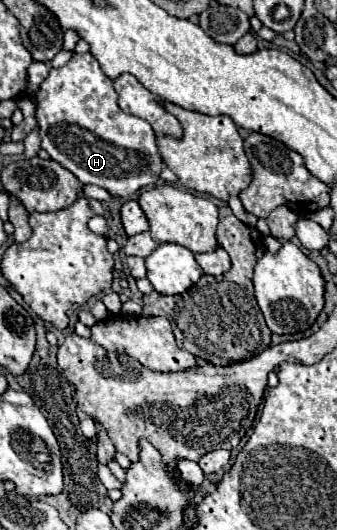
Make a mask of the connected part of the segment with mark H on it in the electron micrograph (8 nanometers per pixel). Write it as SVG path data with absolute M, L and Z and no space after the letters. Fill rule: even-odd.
M73 53L71 61L65 67L51 69L49 77L41 83L39 91L35 93L35 99L37 99L35 117L41 137L41 149L45 149L49 157L57 161L61 167L71 171L81 183L99 185L107 189L113 197L127 197L159 181L163 159L155 145L155 133L151 125L119 109L113 81L101 71L97 59L91 53L83 53L83 55Z

